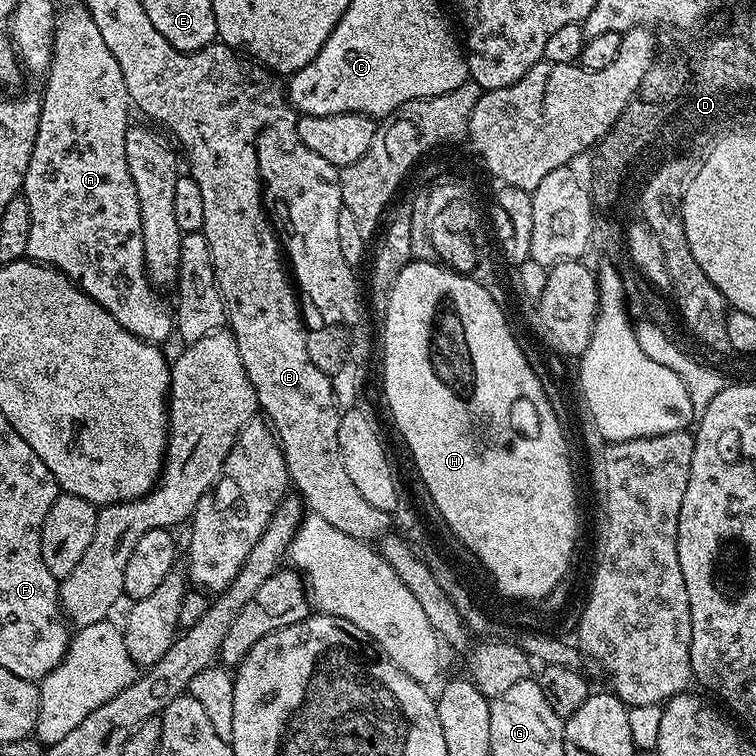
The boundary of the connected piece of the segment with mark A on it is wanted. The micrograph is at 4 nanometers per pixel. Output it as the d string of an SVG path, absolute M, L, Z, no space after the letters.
M83 3L72 4L69 8L59 9L54 20L52 29L52 63L46 69L48 85L44 88L44 96L40 100L40 121L38 122L38 134L34 138L34 150L30 158L30 166L26 166L24 175L24 186L22 189L22 199L30 206L30 242L28 243L27 259L35 260L38 264L49 264L62 274L66 274L73 284L79 286L83 292L98 306L102 306L130 334L134 334L139 340L147 340L149 344L157 346L163 345L163 340L173 335L174 316L164 305L164 300L153 285L149 284L148 277L144 270L144 247L142 246L142 214L138 206L138 190L134 190L134 178L130 178L130 166L126 166L126 133L130 127L128 121L128 108L130 101L126 82L122 78L122 66L118 66L118 58L110 54L110 46L106 46L106 41L102 39L102 34L98 31L98 26L94 26L92 15L88 13L87 7Z

